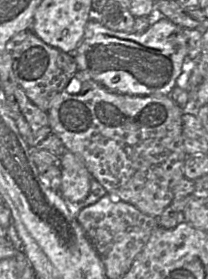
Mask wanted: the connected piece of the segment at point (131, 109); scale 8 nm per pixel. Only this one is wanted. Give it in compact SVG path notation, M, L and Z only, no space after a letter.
M77 71L68 85L51 102L51 107L47 111L48 127L60 138L67 151L78 156L85 164L91 176L97 180L107 191L107 195L115 199L124 201L136 207L140 212L150 217L158 218L167 208L173 199L173 189L180 180L184 178L184 161L188 156L183 146L182 138L182 115L183 109L179 107L170 95L166 96L132 96L115 93L108 90L101 84L93 81L89 74Z

